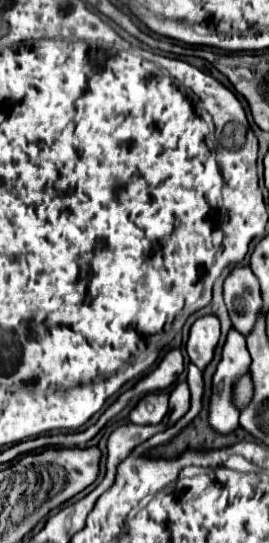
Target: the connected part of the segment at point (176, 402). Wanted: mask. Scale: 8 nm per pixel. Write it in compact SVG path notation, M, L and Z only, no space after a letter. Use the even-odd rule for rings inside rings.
M178 383L178 385L180 387L176 387L170 397L170 407L178 407L178 415L184 415L190 407L190 393L188 393L186 383Z

